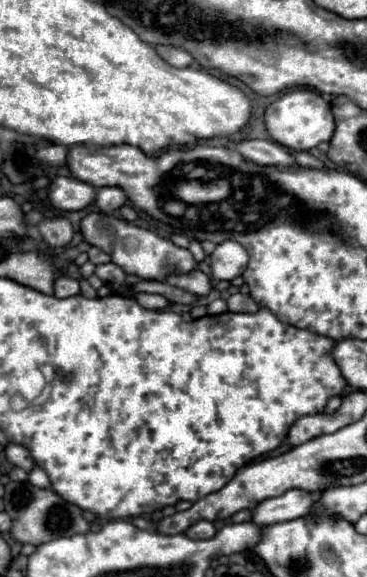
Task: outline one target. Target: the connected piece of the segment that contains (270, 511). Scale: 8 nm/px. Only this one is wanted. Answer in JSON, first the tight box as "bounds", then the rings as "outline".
{"bounds":[253,489,311,525],"outline":[[[291,489],[279,497],[271,497],[261,501],[253,509],[253,523],[257,525],[273,525],[273,523],[283,523],[291,519],[305,517],[307,511],[311,509],[311,495],[301,489]]]}

